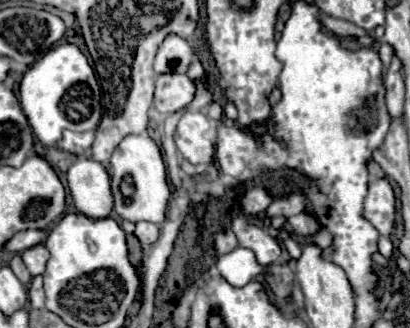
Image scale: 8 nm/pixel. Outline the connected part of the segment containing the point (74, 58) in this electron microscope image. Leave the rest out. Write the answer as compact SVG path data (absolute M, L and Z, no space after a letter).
M73 44L53 46L23 74L19 102L34 135L45 148L57 144L63 130L95 130L101 120L101 88L87 58Z

